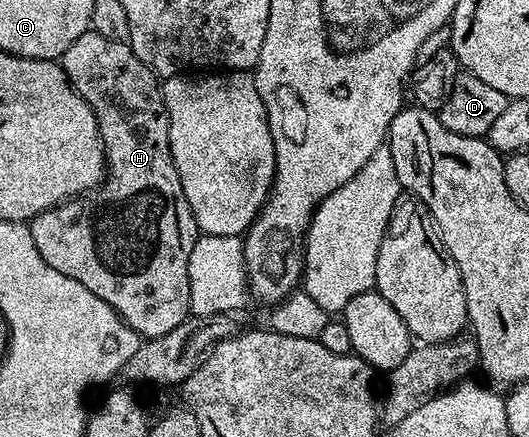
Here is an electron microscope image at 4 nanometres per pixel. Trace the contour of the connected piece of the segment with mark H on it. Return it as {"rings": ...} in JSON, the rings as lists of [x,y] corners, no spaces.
{"rings":[[[92,29],[85,30],[80,36],[80,40],[74,41],[72,48],[68,48],[68,52],[62,54],[60,65],[62,71],[68,76],[72,88],[76,88],[76,92],[94,109],[94,114],[98,117],[98,131],[102,137],[102,146],[106,149],[108,173],[97,190],[88,194],[80,194],[68,202],[61,202],[59,206],[53,206],[51,210],[40,212],[30,219],[28,225],[32,232],[32,240],[36,240],[36,252],[40,252],[40,256],[44,256],[44,260],[48,264],[52,264],[52,268],[56,268],[56,272],[60,272],[64,276],[72,276],[72,280],[76,280],[76,284],[84,284],[84,288],[88,288],[88,292],[100,296],[100,300],[107,302],[143,339],[164,336],[164,332],[172,332],[172,328],[176,328],[191,317],[188,262],[200,231],[192,216],[192,208],[188,208],[188,200],[184,200],[184,188],[180,188],[180,176],[176,172],[176,164],[172,160],[170,137],[168,136],[168,112],[164,108],[160,79],[143,64],[140,56],[136,56],[136,52],[132,52],[129,41],[108,40],[108,36],[100,36]]]}

